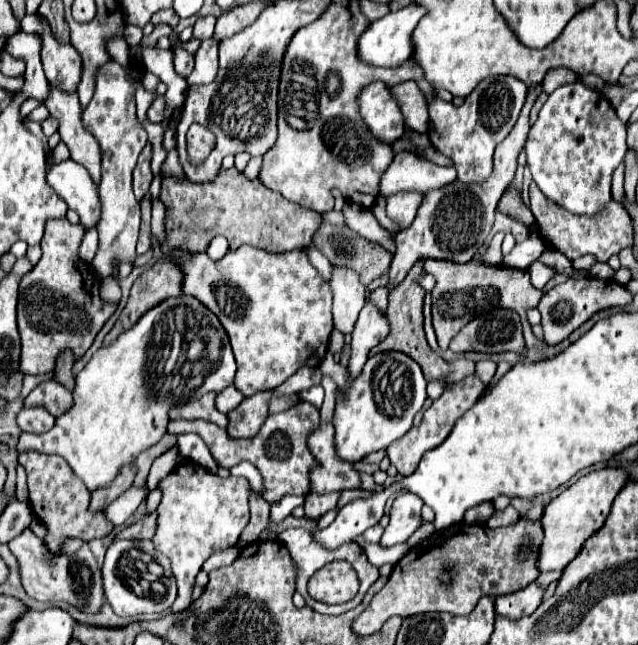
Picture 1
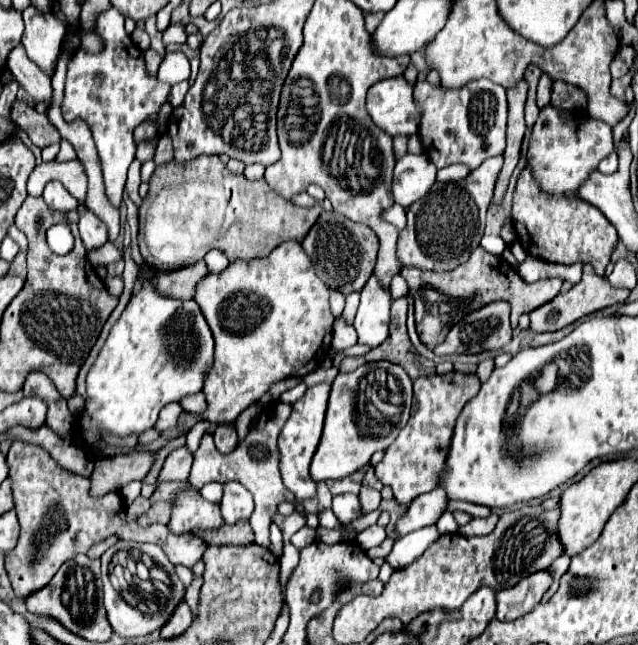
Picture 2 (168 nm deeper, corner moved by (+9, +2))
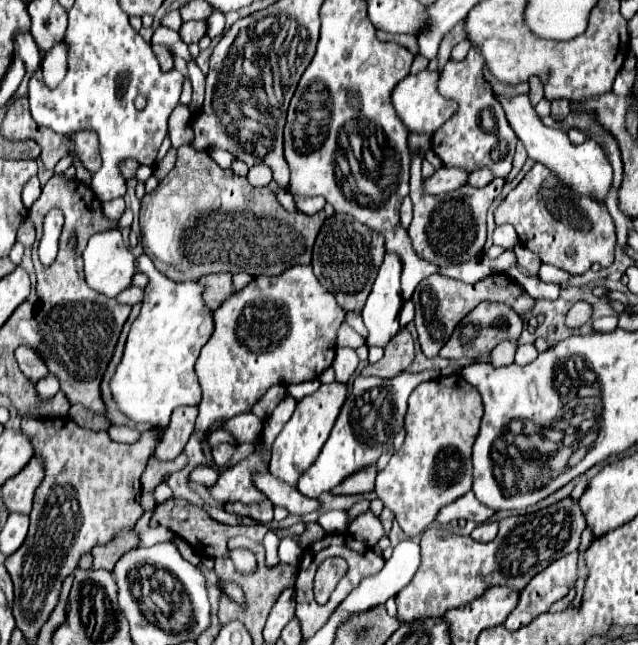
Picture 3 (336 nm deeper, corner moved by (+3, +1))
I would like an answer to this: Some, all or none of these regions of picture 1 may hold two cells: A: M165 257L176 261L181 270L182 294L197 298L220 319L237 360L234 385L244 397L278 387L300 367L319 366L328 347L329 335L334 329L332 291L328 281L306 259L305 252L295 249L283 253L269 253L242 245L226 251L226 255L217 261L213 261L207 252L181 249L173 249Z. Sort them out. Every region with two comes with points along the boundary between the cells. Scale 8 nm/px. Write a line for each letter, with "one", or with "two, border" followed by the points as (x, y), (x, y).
A: one

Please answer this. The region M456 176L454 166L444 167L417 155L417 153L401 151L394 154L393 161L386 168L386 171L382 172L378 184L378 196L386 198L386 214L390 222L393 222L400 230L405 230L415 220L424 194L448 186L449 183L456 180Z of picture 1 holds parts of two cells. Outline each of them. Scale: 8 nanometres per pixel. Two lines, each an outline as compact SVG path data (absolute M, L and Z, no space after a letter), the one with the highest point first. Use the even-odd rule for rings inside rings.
M401 151L394 154L393 161L382 172L378 196L386 198L400 192L428 194L453 183L456 176L454 166L444 167L417 153Z
M400 192L386 197L386 214L390 222L405 230L415 220L424 194Z

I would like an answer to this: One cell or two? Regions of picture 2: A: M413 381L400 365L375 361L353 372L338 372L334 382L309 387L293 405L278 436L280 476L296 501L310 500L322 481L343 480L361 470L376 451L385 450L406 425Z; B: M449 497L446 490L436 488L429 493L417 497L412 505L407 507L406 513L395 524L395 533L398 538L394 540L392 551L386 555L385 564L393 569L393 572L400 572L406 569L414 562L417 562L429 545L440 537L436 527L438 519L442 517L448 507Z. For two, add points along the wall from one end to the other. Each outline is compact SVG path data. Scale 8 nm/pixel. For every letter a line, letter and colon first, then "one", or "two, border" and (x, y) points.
A: two, border (331, 384), (322, 432), (308, 465), (308, 476), (317, 484)
B: two, border (435, 526), (433, 524), (427, 525), (398, 536)

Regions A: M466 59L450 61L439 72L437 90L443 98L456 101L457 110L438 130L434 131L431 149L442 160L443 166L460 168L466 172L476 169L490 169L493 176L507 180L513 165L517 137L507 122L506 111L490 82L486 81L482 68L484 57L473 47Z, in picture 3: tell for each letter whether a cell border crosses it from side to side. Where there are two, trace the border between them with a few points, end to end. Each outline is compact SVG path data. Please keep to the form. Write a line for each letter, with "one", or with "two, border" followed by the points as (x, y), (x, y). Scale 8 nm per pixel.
A: one

